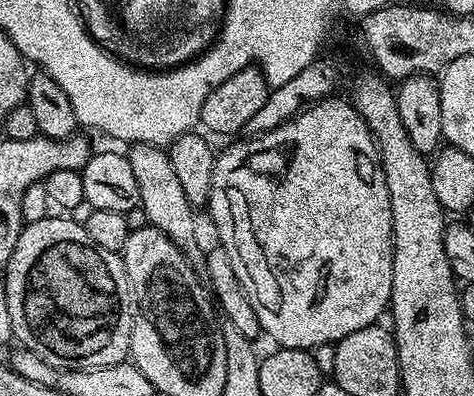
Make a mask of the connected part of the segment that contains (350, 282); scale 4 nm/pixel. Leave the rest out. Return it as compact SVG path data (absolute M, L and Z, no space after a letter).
M332 96L322 102L299 111L294 118L285 124L273 128L264 134L247 136L244 142L235 142L228 150L219 150L213 168L213 184L209 188L209 200L206 213L211 213L211 222L219 233L218 245L229 252L229 261L233 264L233 272L237 272L237 280L241 280L241 288L249 296L253 304L253 312L257 312L259 329L264 335L275 341L276 347L284 350L314 351L321 344L334 344L341 341L349 332L357 332L360 328L374 326L384 317L391 304L391 285L393 284L393 220L389 208L389 188L385 184L385 172L379 159L379 146L371 135L371 129L365 120L356 112L350 101Z

